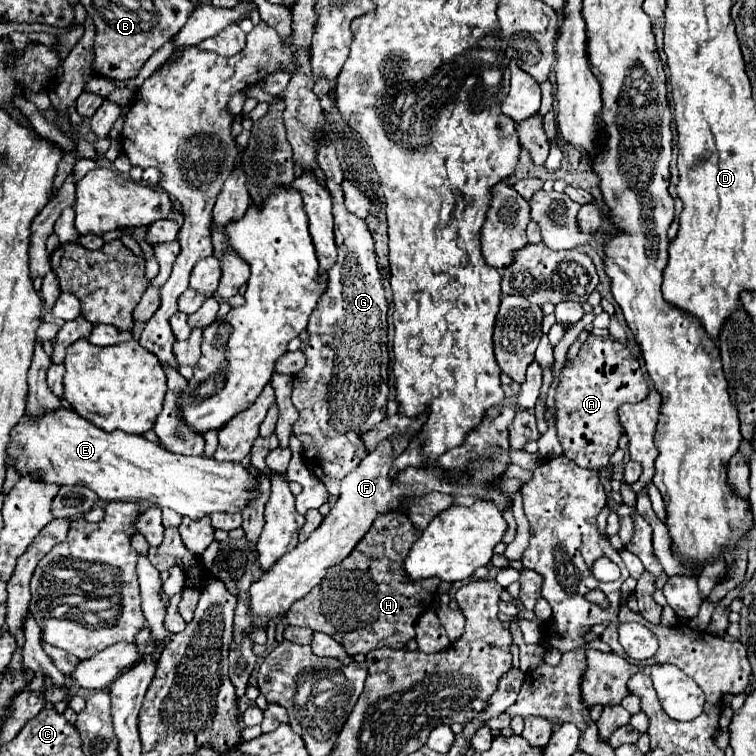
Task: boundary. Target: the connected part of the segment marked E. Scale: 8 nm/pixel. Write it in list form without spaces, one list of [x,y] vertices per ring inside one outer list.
[[[71,409],[45,413],[41,419],[23,417],[13,429],[9,459],[17,459],[21,475],[39,473],[43,481],[57,485],[85,485],[105,501],[147,499],[199,519],[213,511],[237,511],[255,497],[255,477],[241,463],[219,463],[213,457],[185,457],[163,449],[133,433],[105,433]]]

